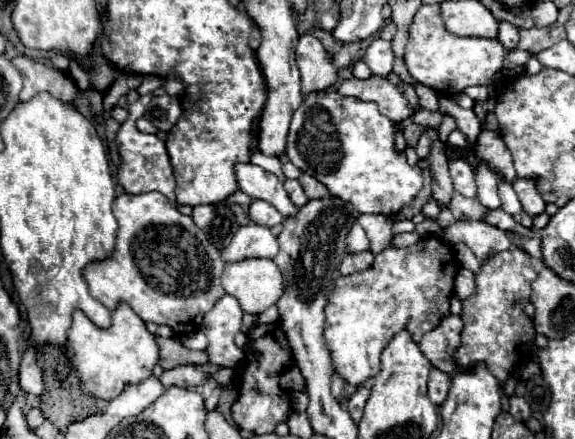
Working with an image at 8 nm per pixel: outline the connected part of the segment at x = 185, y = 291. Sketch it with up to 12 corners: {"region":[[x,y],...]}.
{"region":[[160,192],[122,194],[90,294],[176,336],[226,294],[224,260]]}

